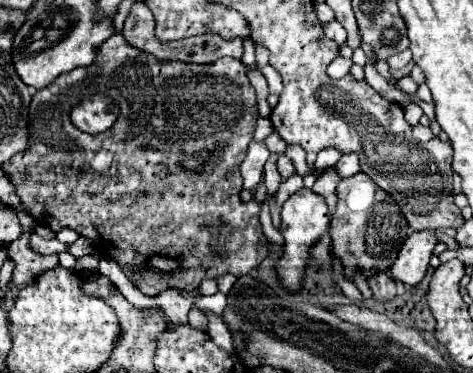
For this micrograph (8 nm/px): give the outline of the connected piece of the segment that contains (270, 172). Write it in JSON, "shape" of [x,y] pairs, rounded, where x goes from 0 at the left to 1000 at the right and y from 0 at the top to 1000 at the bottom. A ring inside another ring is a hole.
{"shape":[[[573,413],[573,424],[569,424],[564,440],[560,440],[560,472],[556,472],[556,488],[560,488],[560,499],[564,499],[569,525],[581,520],[586,504],[590,504],[590,493],[594,493],[594,472],[590,472],[590,461],[586,461],[586,450],[581,450],[586,424],[590,424],[586,413]]]}

